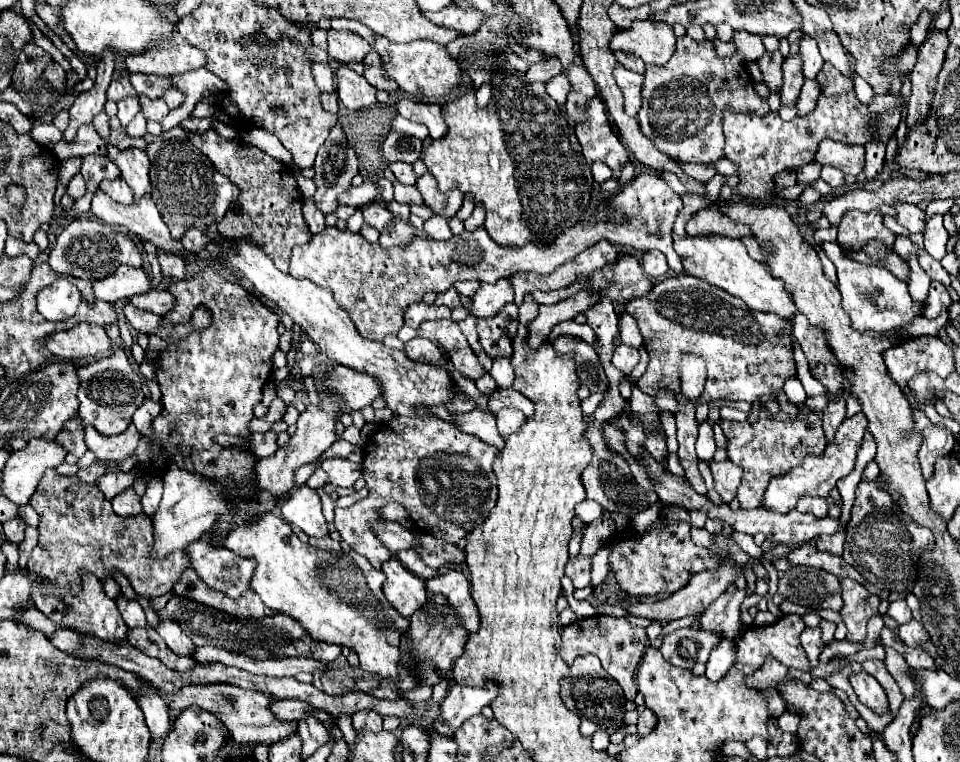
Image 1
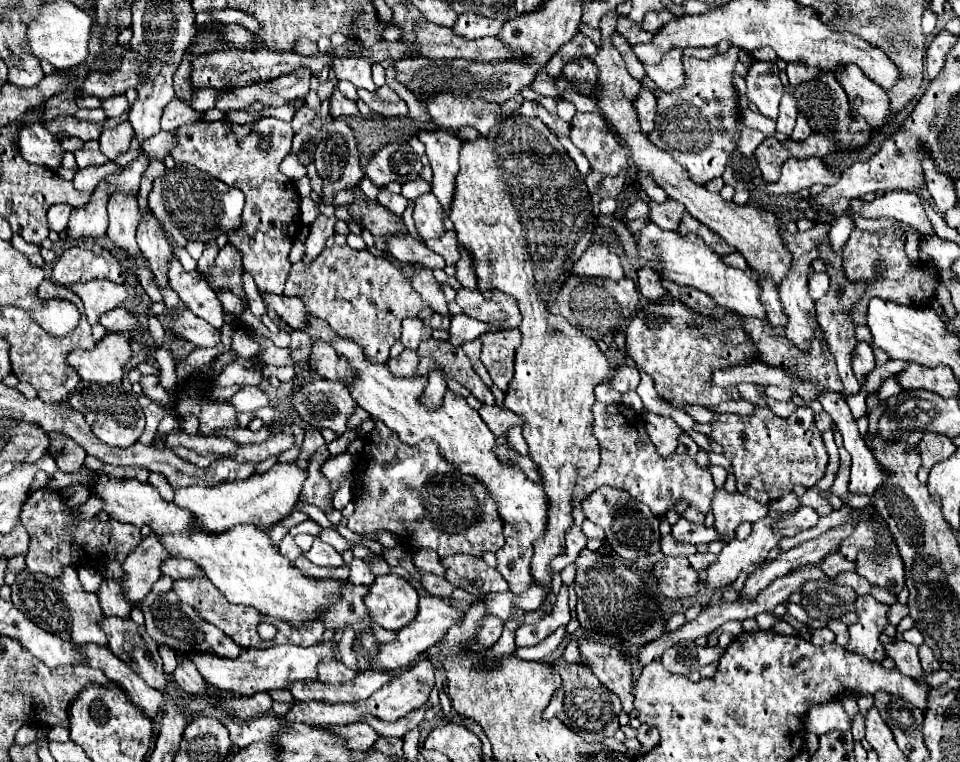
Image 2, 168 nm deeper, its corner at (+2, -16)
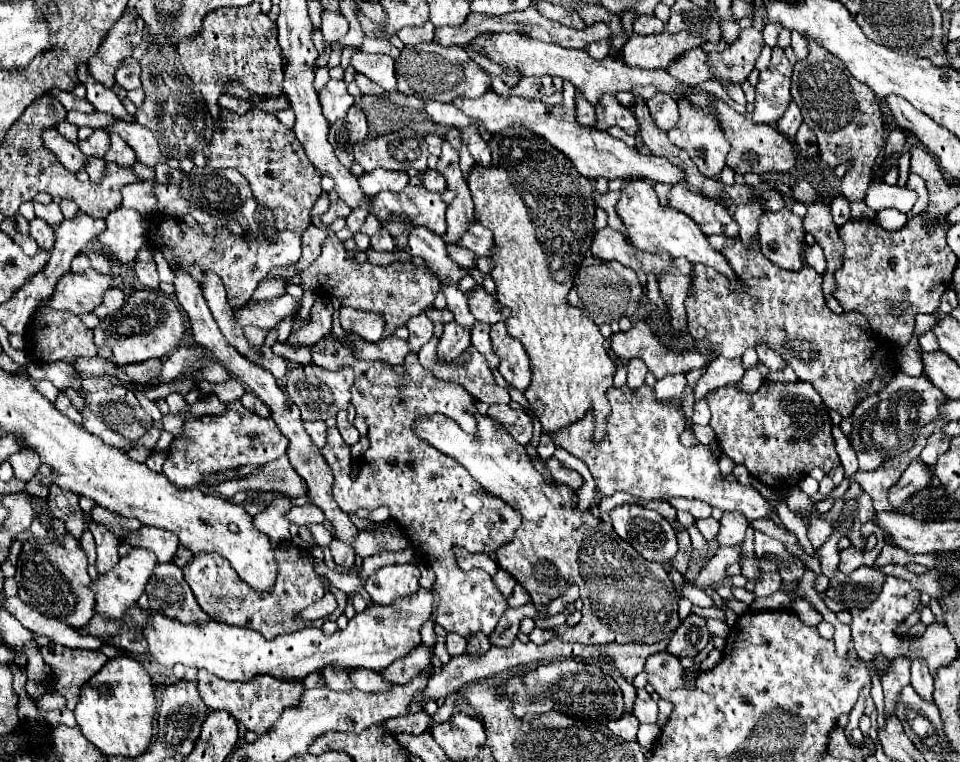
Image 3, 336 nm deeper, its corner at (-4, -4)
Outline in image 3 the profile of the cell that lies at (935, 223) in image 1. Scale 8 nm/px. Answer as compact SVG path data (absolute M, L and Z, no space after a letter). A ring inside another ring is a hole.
M880 182L880 184L870 184L864 202L874 212L884 210L884 208L896 208L896 210L908 214L916 202L916 192L902 188L902 186L888 186L888 184Z

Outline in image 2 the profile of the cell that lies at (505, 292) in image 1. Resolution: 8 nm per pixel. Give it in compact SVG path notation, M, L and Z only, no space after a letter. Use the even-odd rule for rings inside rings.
M456 314L452 316L452 324L450 324L450 342L454 346L460 346L462 342L480 338L484 332L498 332L498 330L500 328L494 322L482 322L468 314Z

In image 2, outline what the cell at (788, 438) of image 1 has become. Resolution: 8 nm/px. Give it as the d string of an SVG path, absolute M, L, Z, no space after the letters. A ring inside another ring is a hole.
M756 408L756 414L750 418L718 414L712 426L710 438L724 448L724 456L732 462L736 490L760 504L778 500L798 484L812 488L826 472L828 452L810 408L798 408L788 418L780 418L768 408Z

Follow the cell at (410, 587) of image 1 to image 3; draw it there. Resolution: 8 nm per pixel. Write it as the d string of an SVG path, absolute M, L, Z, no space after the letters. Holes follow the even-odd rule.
M392 564L372 572L364 584L372 602L392 604L398 598L414 594L420 586L420 570L414 564Z

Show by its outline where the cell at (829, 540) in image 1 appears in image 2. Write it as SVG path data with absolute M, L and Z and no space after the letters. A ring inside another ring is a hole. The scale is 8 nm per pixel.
M832 552L832 556L826 556L826 560L824 560L824 562L820 562L818 566L820 566L820 570L822 570L826 576L830 576L830 578L834 578L838 572L854 570L854 568L856 568L856 566L854 566L854 562L846 560L846 558L844 558L844 556L840 556L838 552Z

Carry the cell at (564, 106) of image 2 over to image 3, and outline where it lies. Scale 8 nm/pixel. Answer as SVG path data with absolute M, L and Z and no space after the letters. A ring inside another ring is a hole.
M578 98L576 100L576 118L584 126L594 126L594 120L596 120L594 106L590 102L586 102L584 98Z

